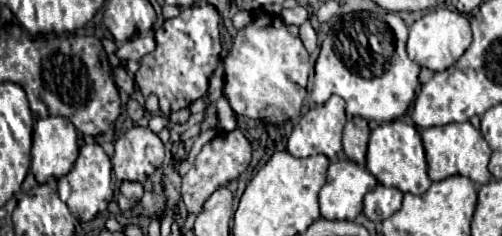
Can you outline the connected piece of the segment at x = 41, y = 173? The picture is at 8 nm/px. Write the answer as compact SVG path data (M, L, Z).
M66 117L38 119L32 135L32 165L38 183L66 175L78 157L78 135Z

